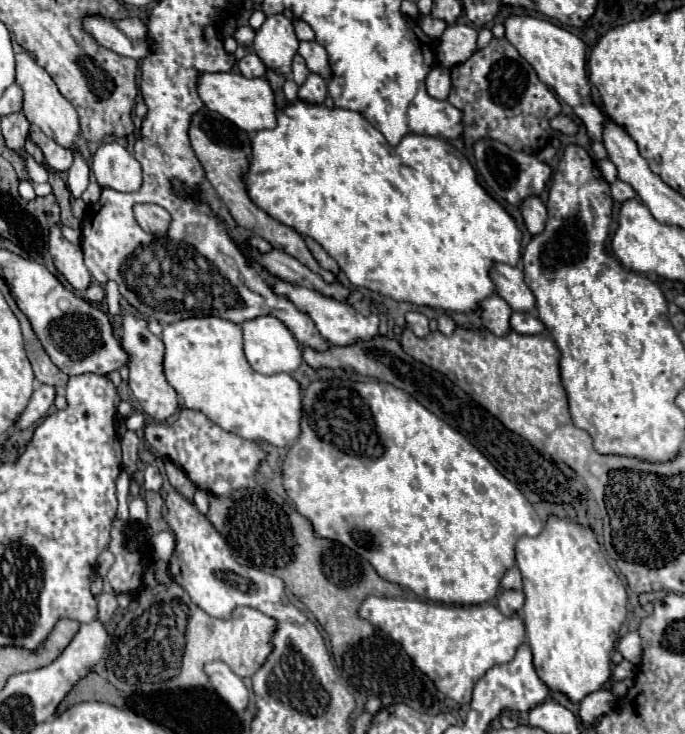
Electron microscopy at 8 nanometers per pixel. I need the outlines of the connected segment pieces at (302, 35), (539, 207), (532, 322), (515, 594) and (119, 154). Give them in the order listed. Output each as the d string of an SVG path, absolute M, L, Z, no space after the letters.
M292 21L292 23L294 23L294 27L296 27L296 37L298 37L300 41L314 41L314 39L316 39L314 31L310 29L310 25L306 25L304 21Z
M530 197L522 203L522 217L524 217L524 223L526 223L526 229L532 233L532 235L540 235L546 227L546 219L548 219L548 213L546 213L546 205L542 203L540 197Z
M514 311L510 317L510 327L524 335L536 335L536 333L544 331L544 325L540 323L540 319L526 311Z
M500 591L498 593L498 609L504 615L518 613L524 605L524 593L522 591Z
M102 143L92 157L92 173L100 187L138 191L142 185L140 163L120 143Z

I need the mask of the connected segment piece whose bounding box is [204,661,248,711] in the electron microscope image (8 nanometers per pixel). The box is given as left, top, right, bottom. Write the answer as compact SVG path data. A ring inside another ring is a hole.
M212 661L204 665L204 673L210 679L212 689L234 709L242 711L248 705L248 689L224 661Z

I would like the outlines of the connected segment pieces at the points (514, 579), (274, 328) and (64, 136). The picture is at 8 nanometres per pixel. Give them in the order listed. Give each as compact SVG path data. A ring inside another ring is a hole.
M516 565L510 567L510 569L504 573L500 585L502 585L502 589L522 589L522 577L520 577L520 571L518 571Z
M270 315L256 317L250 321L244 321L240 327L242 327L242 335L244 335L244 353L254 371L258 371L262 375L292 373L302 363L302 351L298 347L298 341L276 317L270 317Z
M18 53L16 55L16 85L24 93L22 101L22 113L32 125L38 125L48 137L54 137L64 147L76 147L76 141L80 137L80 125L78 125L78 115L76 109L64 95L58 91L54 79L42 69L28 53Z

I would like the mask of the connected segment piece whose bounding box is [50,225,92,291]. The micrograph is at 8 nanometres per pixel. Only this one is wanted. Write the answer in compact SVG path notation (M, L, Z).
M56 227L50 229L50 255L54 257L54 267L66 277L66 281L76 291L86 291L92 283L92 277L82 261L82 249L66 241Z

